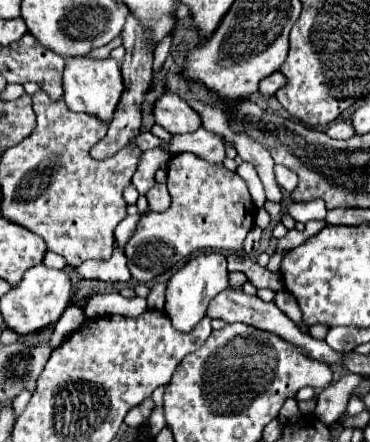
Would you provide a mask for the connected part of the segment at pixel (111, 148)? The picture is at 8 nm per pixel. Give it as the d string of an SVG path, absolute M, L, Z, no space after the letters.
M132 14L128 16L126 26L122 30L122 46L126 48L126 56L122 60L124 94L122 94L122 102L118 104L118 110L114 114L114 122L110 122L110 126L108 126L106 136L90 150L90 156L94 160L106 160L106 158L114 156L118 150L122 150L130 140L134 140L140 134L140 126L142 126L142 102L144 102L144 94L152 82L154 54L150 54L150 50L146 50L146 46L142 46L142 24Z

